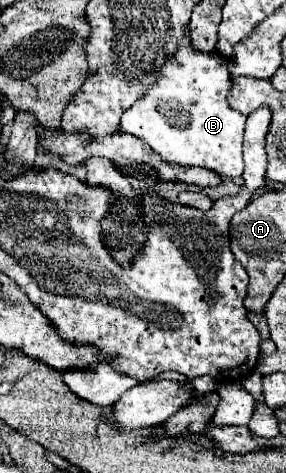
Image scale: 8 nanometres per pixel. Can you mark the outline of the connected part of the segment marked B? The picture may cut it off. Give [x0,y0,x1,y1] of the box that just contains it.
[120,28,246,180]

